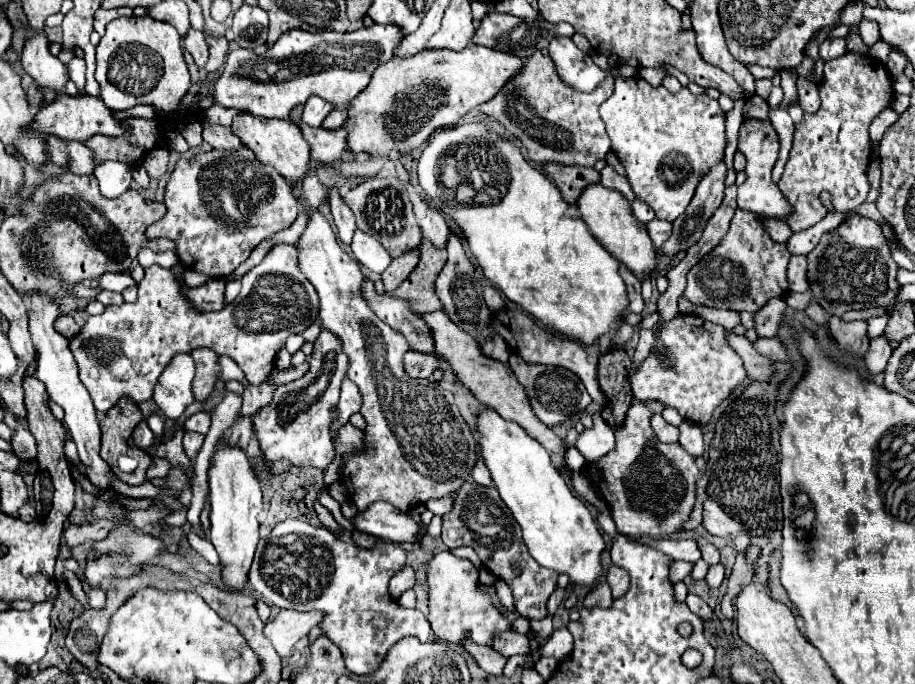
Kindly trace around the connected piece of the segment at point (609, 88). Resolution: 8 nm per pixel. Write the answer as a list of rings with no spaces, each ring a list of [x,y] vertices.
[[[536,50],[522,66],[516,78],[504,84],[504,90],[492,100],[484,102],[480,110],[490,118],[504,124],[528,152],[528,158],[536,164],[578,164],[592,168],[598,160],[604,160],[610,152],[610,138],[600,120],[598,108],[614,92],[614,78],[608,76],[594,92],[584,94],[568,88],[560,82],[550,56]]]

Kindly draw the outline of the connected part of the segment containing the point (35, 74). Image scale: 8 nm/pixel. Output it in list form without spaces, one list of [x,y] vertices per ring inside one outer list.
[[[44,34],[26,42],[22,50],[22,68],[38,82],[38,86],[54,92],[64,90],[66,82],[70,80],[68,66],[50,54],[48,40]]]

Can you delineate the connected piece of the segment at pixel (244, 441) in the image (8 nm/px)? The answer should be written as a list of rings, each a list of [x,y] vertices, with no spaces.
[[[240,416],[234,426],[232,426],[232,434],[230,434],[230,442],[234,446],[240,446],[240,448],[246,448],[248,446],[248,440],[250,440],[250,434],[252,434],[252,416]]]

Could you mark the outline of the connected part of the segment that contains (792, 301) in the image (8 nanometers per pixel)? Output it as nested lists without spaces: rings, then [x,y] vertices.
[[[810,290],[804,292],[804,294],[794,294],[794,292],[790,292],[790,294],[786,296],[786,304],[792,306],[792,308],[796,308],[796,310],[802,310],[802,308],[806,308],[806,304],[810,302],[810,298],[812,298],[812,292],[810,292]]]

